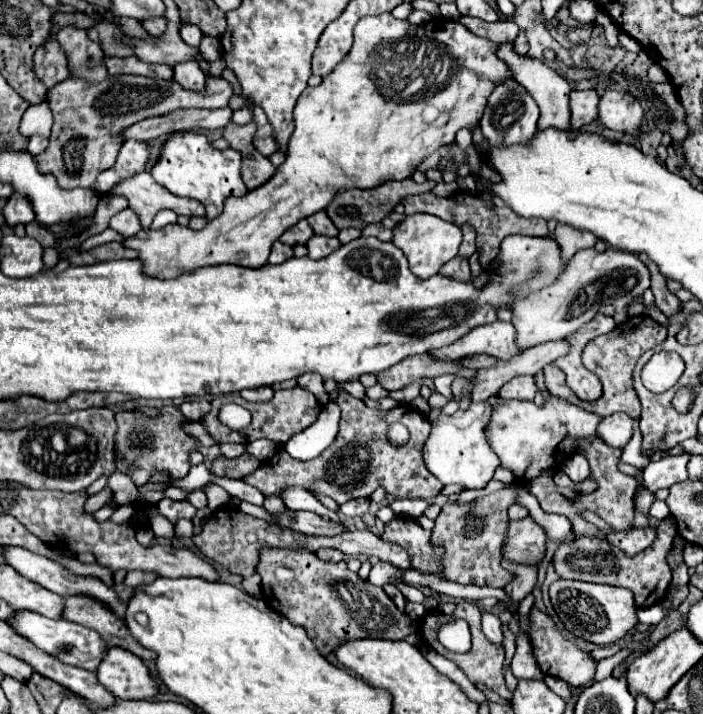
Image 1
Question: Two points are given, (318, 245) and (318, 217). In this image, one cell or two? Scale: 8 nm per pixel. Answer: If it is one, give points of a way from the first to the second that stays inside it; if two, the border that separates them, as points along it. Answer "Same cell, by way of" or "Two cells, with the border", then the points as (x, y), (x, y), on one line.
Two cells, with the border (314, 234), (337, 237)

